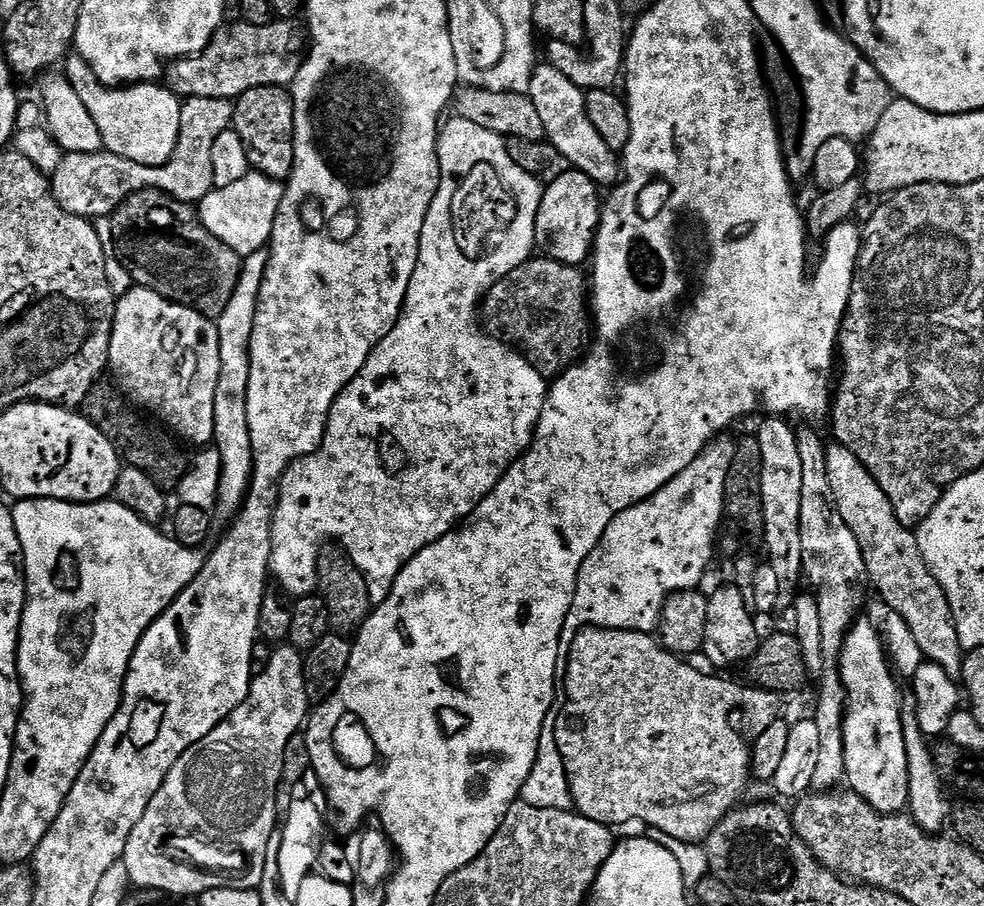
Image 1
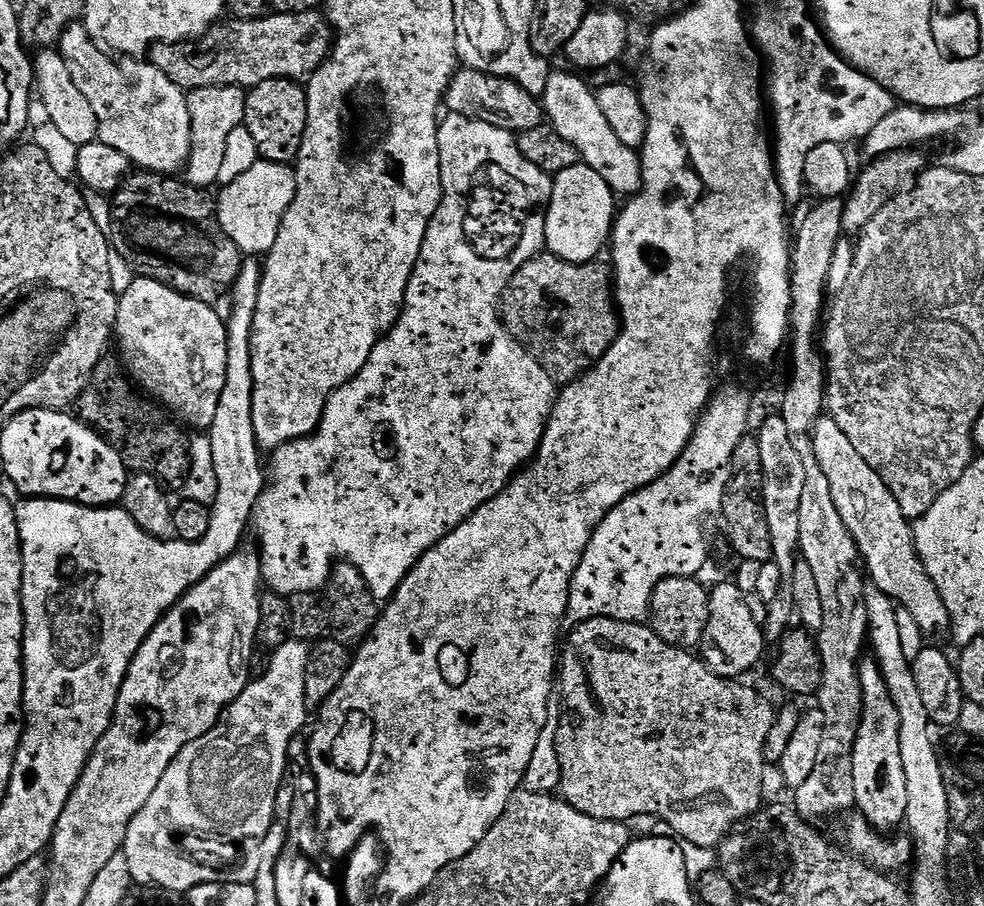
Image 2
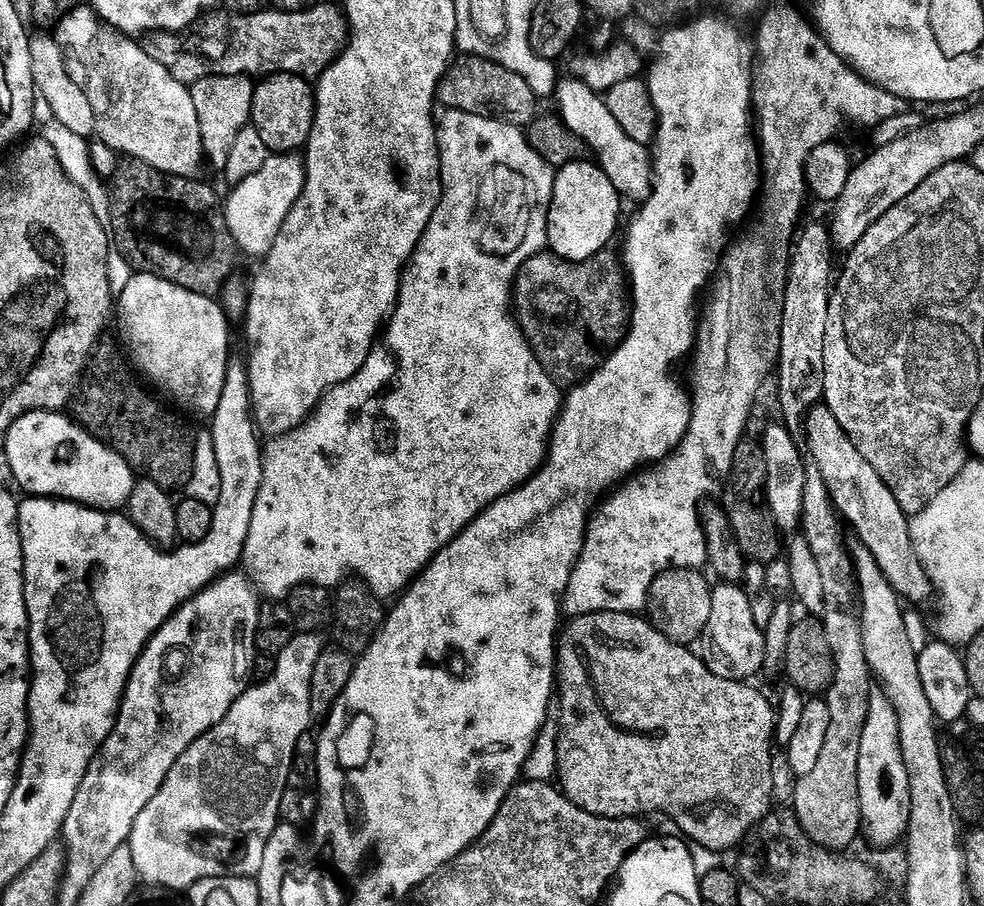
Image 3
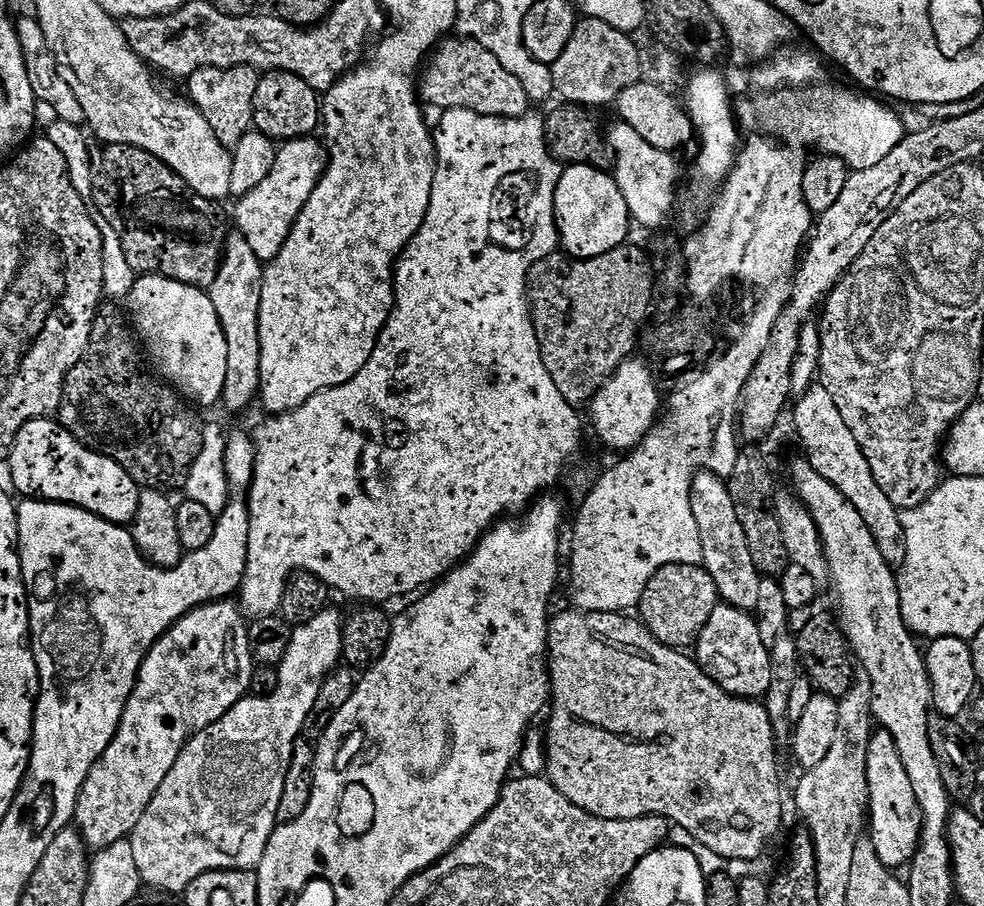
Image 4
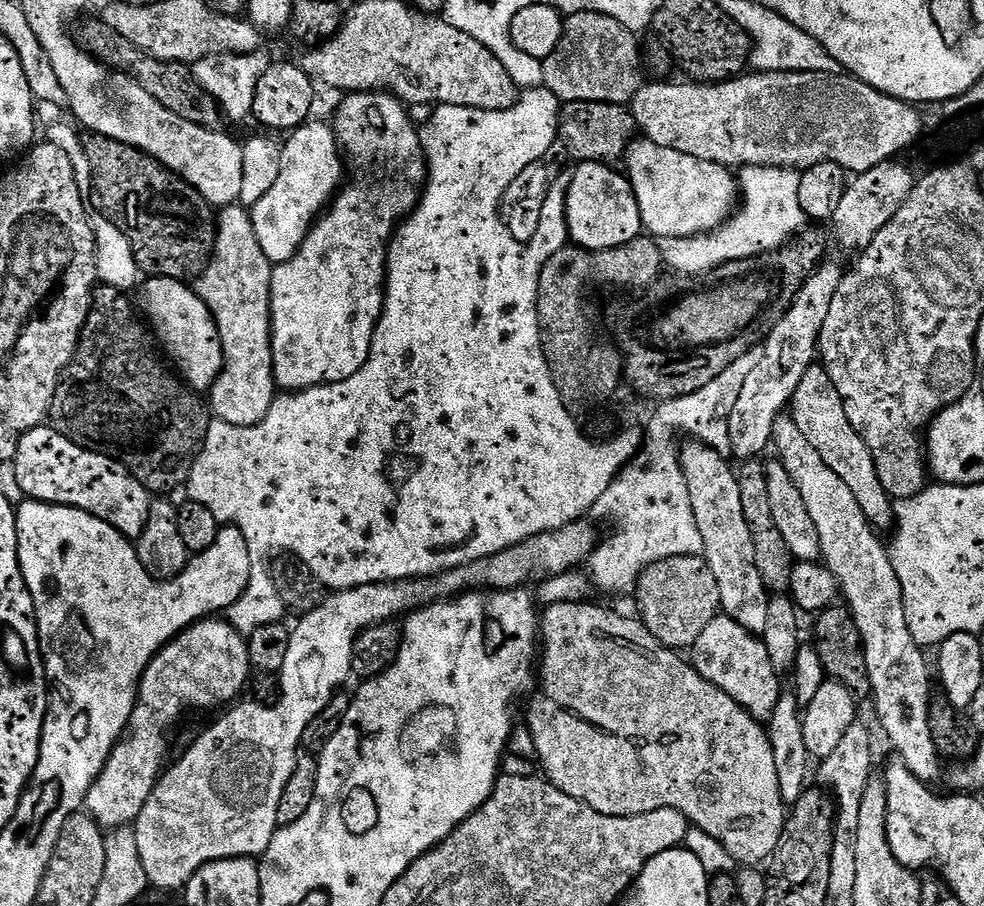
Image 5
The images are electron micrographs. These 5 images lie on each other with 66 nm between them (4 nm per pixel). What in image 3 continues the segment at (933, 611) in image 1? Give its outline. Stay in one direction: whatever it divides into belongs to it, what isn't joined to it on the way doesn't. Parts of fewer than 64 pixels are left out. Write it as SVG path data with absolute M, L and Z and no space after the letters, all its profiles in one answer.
M817 406L808 411L803 428L808 435L807 455L814 458L822 478L828 483L835 509L856 527L859 541L868 547L897 596L905 601L920 600L927 592L931 593L932 583L912 549L908 513L898 506L894 494L890 494L886 482L878 478L874 466L858 454L858 446L854 446L846 430L842 430L838 418L826 406Z

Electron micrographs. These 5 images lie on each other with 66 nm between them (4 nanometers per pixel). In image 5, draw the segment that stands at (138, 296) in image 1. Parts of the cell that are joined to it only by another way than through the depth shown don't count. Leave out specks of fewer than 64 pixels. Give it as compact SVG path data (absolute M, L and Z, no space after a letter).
M154 276L145 279L139 285L139 307L144 307L143 315L148 315L147 323L154 333L155 339L160 339L159 347L168 351L167 359L174 365L175 371L182 377L185 385L197 394L204 394L211 389L212 384L220 376L224 368L224 353L220 346L220 335L212 312L202 302L197 293L184 280L171 280L165 276Z

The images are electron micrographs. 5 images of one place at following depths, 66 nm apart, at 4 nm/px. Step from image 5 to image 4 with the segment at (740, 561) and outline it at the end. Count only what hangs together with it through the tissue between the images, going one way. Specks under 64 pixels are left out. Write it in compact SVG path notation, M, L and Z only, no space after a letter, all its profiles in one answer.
M700 471L693 479L692 506L702 540L702 567L714 578L723 603L733 604L746 613L758 606L762 575L751 558L746 533L738 520L738 510L727 483L714 472Z

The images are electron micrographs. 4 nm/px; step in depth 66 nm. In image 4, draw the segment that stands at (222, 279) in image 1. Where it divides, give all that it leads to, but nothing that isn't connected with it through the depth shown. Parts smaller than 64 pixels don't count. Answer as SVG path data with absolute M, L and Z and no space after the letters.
M104 144L102 150L104 153L94 164L91 203L99 219L119 234L126 262L141 276L165 276L195 288L211 289L214 278L220 273L224 245L230 235L230 224L228 228L217 201L202 198L202 194L195 192L177 172L170 170L170 166L146 150L129 144Z

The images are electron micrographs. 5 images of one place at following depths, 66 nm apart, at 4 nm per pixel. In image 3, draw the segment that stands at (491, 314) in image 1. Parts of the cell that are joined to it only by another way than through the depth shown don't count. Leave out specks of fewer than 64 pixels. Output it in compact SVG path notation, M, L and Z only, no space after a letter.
M545 250L537 252L534 258L530 258L520 268L520 275L516 278L514 285L514 312L520 321L520 327L524 329L524 335L528 337L528 345L534 350L538 362L546 370L546 374L555 384L560 385L561 389L571 390L577 384L583 384L589 376L593 376L605 360L620 347L630 331L630 280L626 275L625 265L621 257L612 253L612 250L599 252L597 256L592 256L589 260L564 260L560 256L552 255L551 251Z

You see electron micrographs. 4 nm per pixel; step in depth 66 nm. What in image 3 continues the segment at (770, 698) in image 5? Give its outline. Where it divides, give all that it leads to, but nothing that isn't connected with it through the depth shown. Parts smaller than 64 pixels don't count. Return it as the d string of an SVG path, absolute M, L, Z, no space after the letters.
M724 582L719 586L713 587L710 622L702 637L702 645L708 651L706 663L709 670L724 680L748 682L753 679L751 676L760 676L764 671L765 631L754 622L751 595L732 582Z

